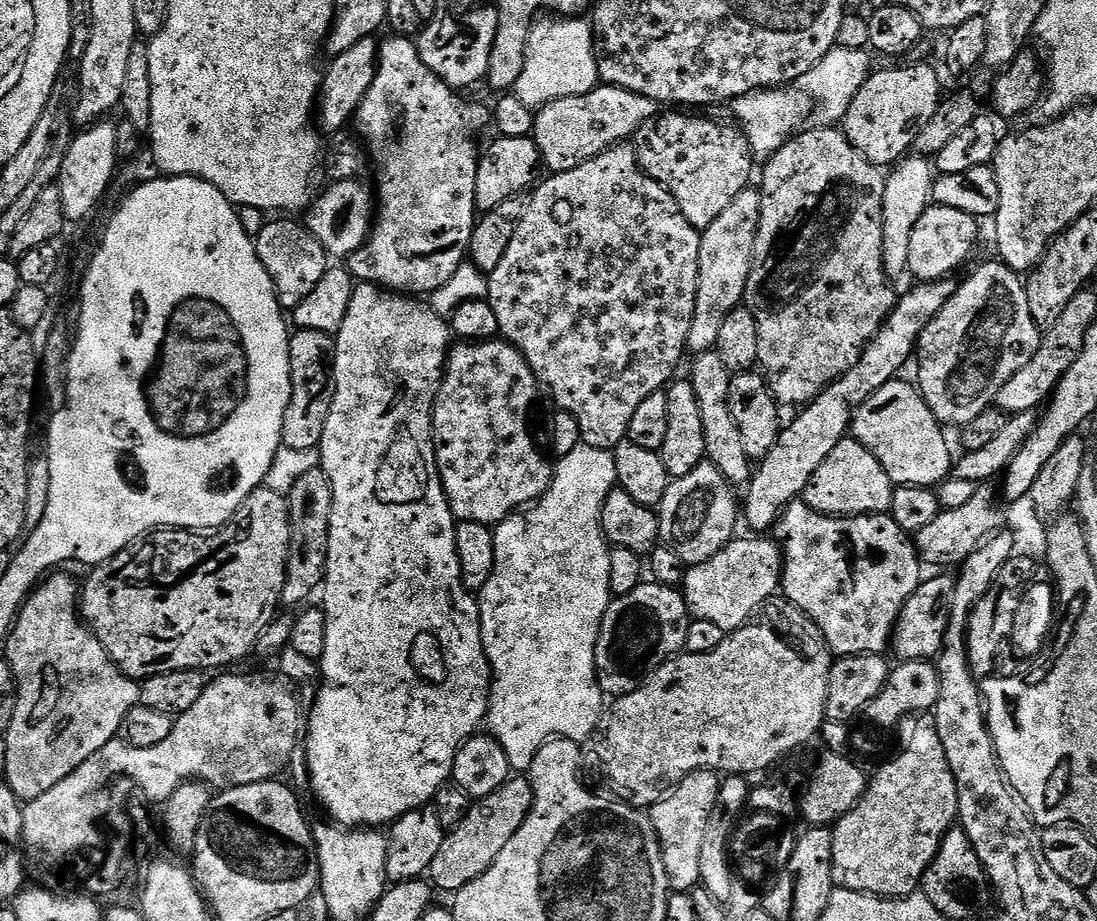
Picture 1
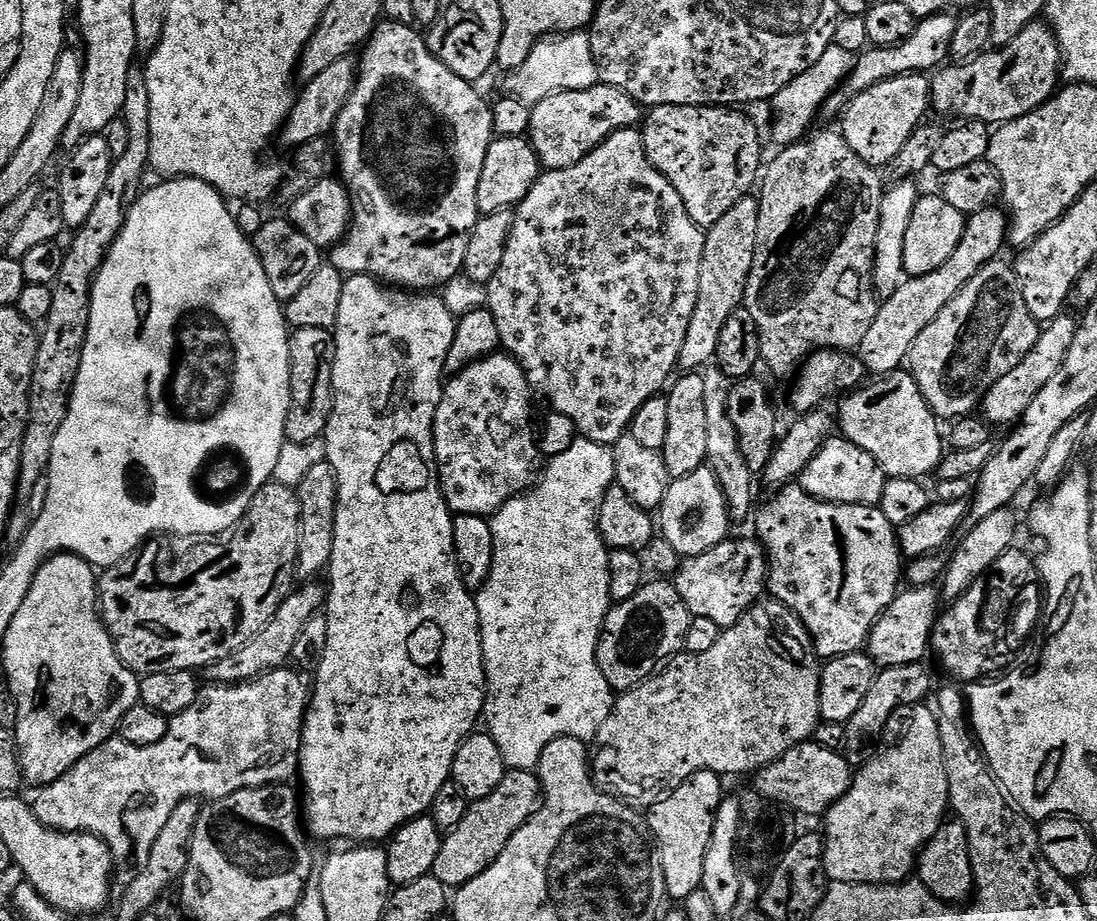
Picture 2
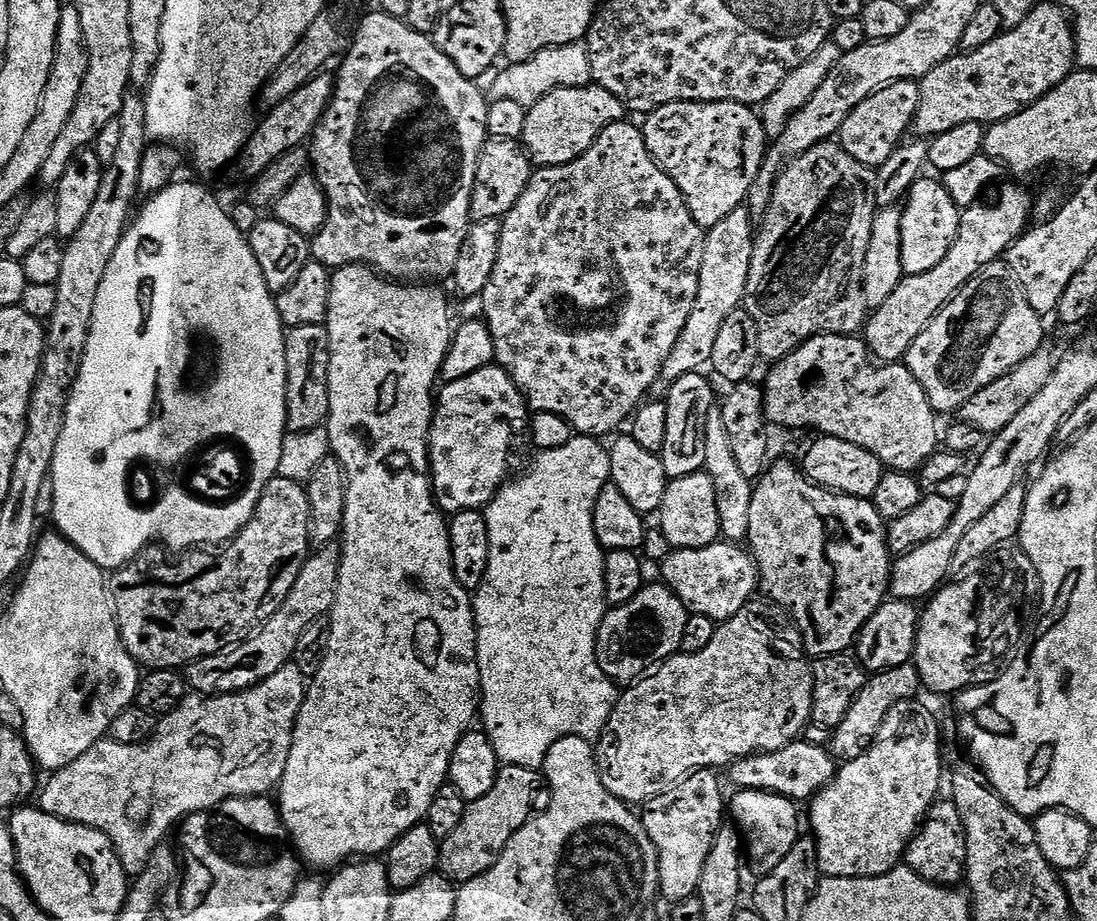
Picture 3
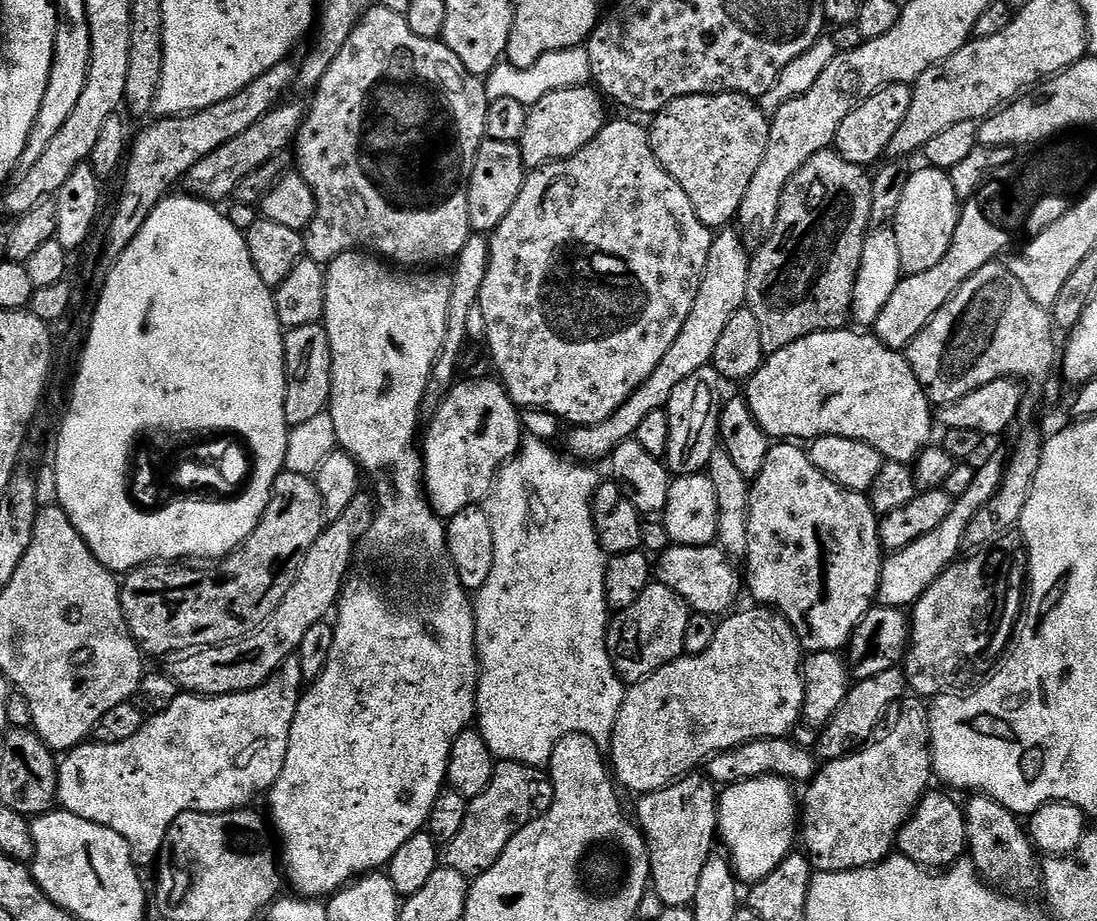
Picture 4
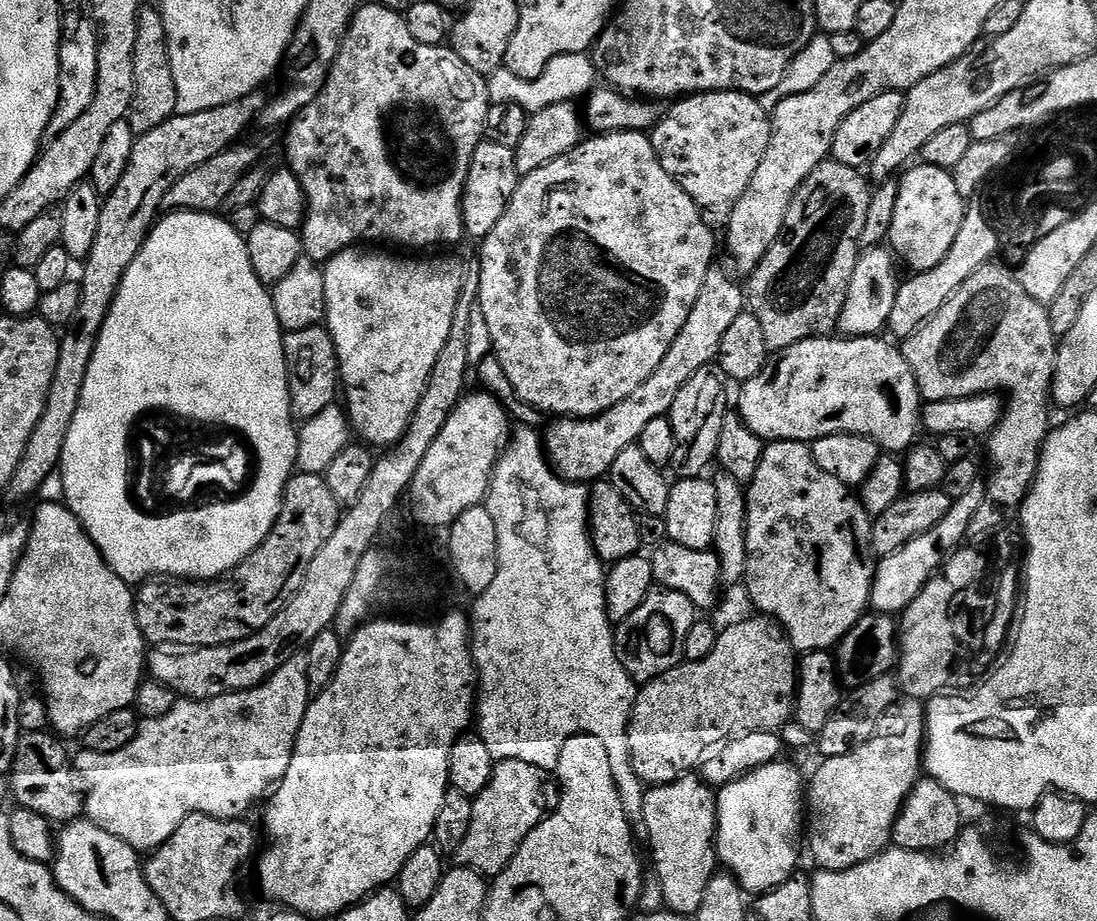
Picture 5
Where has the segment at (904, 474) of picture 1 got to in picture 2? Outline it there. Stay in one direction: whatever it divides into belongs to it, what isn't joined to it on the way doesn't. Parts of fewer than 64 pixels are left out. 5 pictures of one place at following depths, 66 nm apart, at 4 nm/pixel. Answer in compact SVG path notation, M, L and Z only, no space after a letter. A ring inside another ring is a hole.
M907 371L893 372L890 376L882 376L871 381L865 388L852 392L840 404L840 416L838 412L838 428L846 439L854 442L854 446L862 446L866 454L874 457L874 462L882 466L884 475L891 478L910 478L920 480L932 476L936 467L940 465L946 451L946 440L940 436L941 421L932 412L932 407L926 402L922 390L916 379Z

